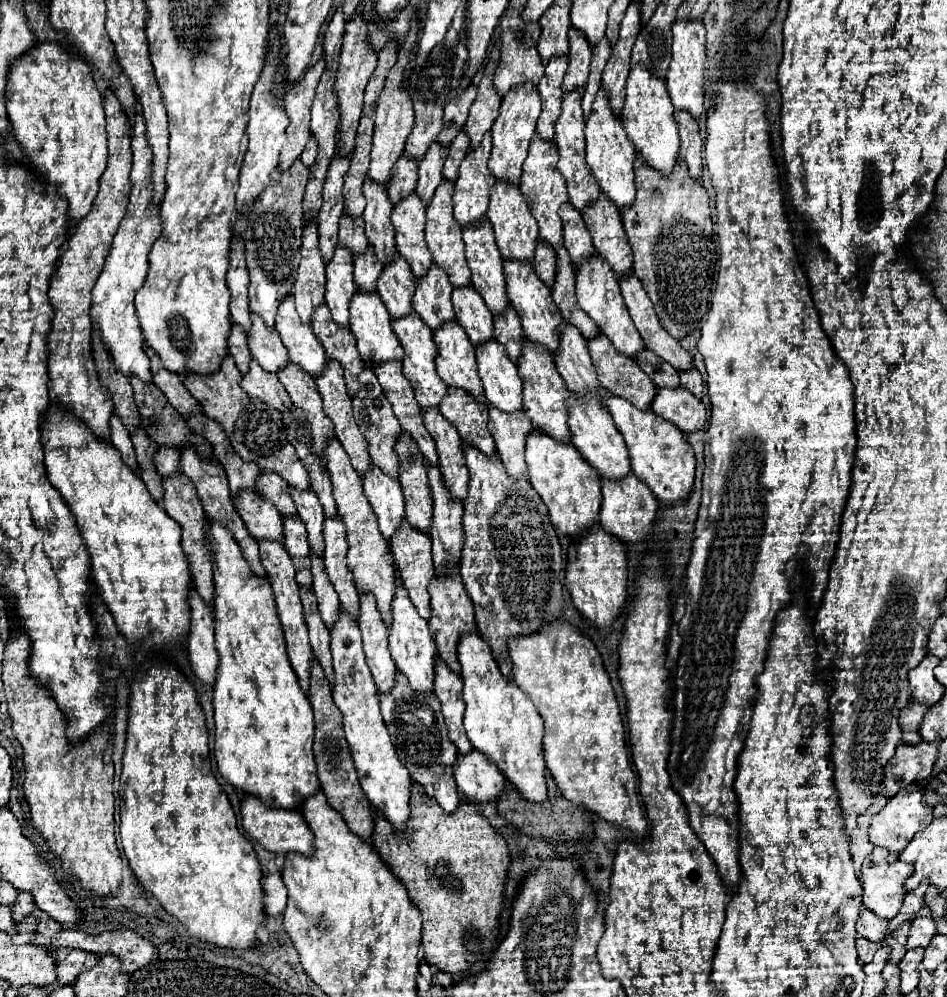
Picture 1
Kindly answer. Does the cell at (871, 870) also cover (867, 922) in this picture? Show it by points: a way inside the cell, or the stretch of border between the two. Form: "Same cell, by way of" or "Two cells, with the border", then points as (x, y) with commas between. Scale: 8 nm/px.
Two cells, with the border (863, 908), (869, 909), (870, 911), (876, 913), (876, 915), (879, 915), (880, 917), (889, 920)

